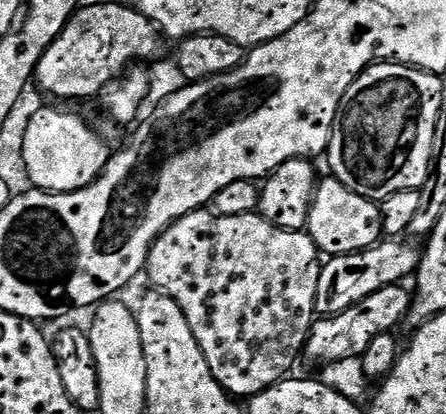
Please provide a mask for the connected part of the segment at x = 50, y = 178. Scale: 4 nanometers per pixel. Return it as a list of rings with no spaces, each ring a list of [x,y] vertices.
[[[41,110],[25,126],[25,139],[21,142],[21,158],[25,161],[25,170],[34,187],[47,190],[50,194],[73,194],[90,186],[105,170],[109,163],[111,150],[105,147],[105,142],[80,118],[69,110]]]

